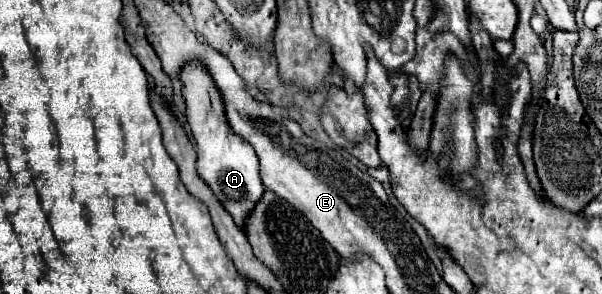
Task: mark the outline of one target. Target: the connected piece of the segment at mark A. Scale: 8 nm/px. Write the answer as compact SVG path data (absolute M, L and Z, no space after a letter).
M189 64L181 72L183 82L183 98L187 104L187 122L197 140L197 174L205 180L205 184L213 190L221 206L233 216L233 222L245 230L245 222L251 216L253 208L261 200L265 186L259 180L259 162L255 158L255 150L237 138L225 120L221 94L211 82L211 76L205 72L201 64Z

